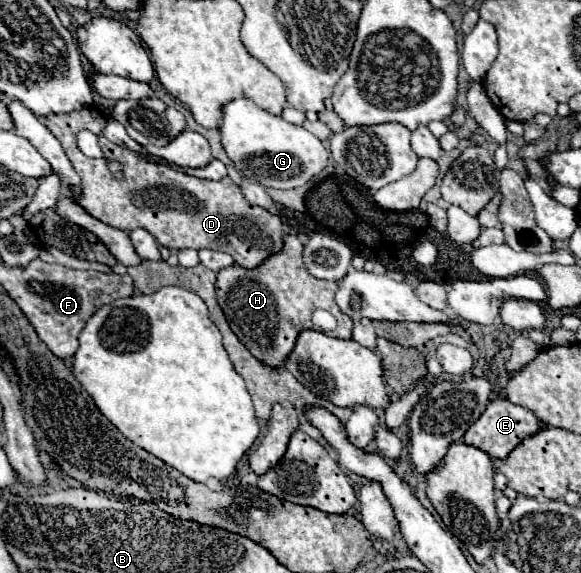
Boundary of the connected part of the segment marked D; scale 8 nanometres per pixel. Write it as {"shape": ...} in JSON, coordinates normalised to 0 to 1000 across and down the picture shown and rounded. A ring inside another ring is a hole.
{"shape":[[[139,188],[129,195],[74,206],[74,216],[88,227],[95,241],[102,241],[115,276],[139,307],[143,339],[129,349],[157,377],[212,405],[225,405],[236,394],[250,398],[267,412],[267,419],[277,429],[291,436],[360,433],[391,440],[404,450],[404,461],[418,468],[442,468],[460,447],[487,433],[487,401],[480,377],[470,377],[456,363],[429,356],[415,339],[415,328],[404,325],[398,311],[387,307],[384,314],[373,318],[332,311],[298,293],[287,279],[274,272],[263,269],[246,272],[232,262],[191,251],[177,237],[181,213],[184,206],[167,188]],[[143,223],[170,234],[170,255],[177,262],[174,279],[150,276],[133,258],[129,237]],[[188,279],[201,279],[208,286],[212,293],[208,311],[194,311],[191,297],[184,293]]]}

